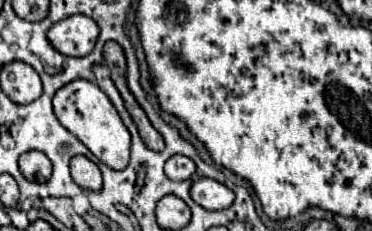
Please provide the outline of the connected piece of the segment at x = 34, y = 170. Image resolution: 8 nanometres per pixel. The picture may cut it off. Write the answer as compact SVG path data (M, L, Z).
M30 150L30 152L20 156L20 172L30 182L34 182L38 178L48 180L52 176L52 162L44 152Z

